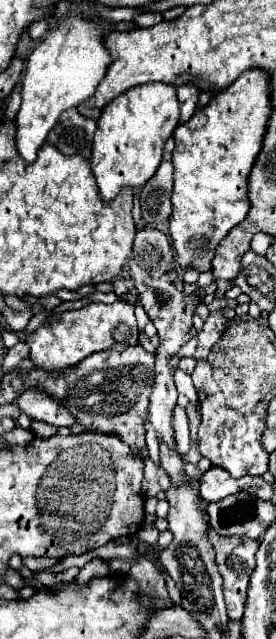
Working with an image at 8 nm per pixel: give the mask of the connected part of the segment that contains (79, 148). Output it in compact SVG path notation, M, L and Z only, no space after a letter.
M71 108L59 116L59 122L49 132L47 142L51 142L63 154L89 158L95 130L97 130L95 120L89 120L81 116L77 108Z

